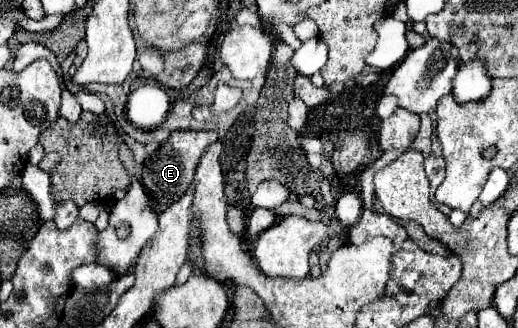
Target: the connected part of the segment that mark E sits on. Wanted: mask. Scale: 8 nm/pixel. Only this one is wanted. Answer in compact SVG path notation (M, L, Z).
M180 130L172 132L170 138L156 150L156 154L150 156L150 160L144 162L144 174L142 174L142 184L144 188L162 204L168 206L180 198L186 188L194 180L194 172L200 164L200 156L204 150L218 140L218 132L194 132L194 130Z

